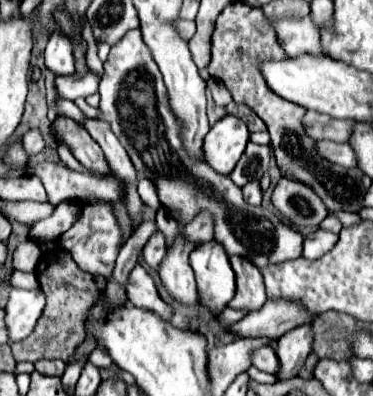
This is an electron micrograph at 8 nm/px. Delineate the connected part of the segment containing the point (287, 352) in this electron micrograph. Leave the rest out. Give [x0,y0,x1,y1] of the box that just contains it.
[277,323,313,379]

